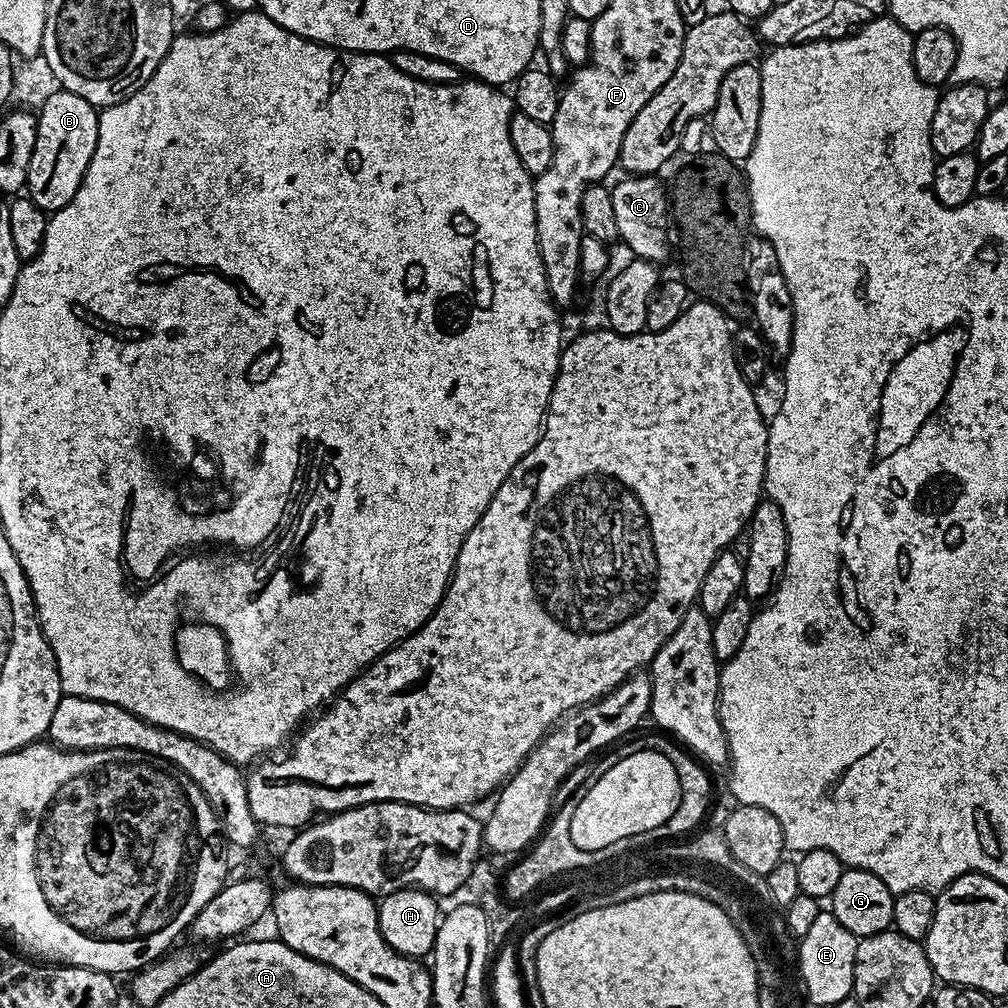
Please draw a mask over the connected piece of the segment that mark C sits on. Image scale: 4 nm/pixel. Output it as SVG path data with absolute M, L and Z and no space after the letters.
M629 175L628 180L620 180L612 188L612 197L614 198L614 218L618 222L618 234L622 244L632 251L633 257L641 260L650 260L661 262L668 256L668 228L670 232L670 196L666 191L666 184L656 180L655 175L633 176Z

